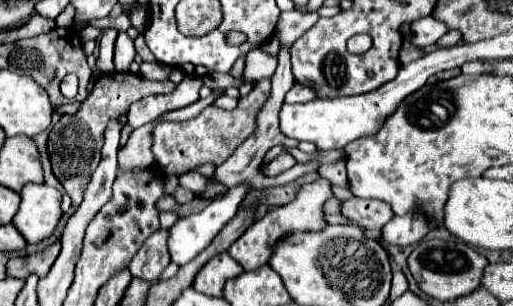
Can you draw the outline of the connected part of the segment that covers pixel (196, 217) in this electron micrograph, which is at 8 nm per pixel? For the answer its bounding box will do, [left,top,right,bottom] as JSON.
[168,183,250,265]

